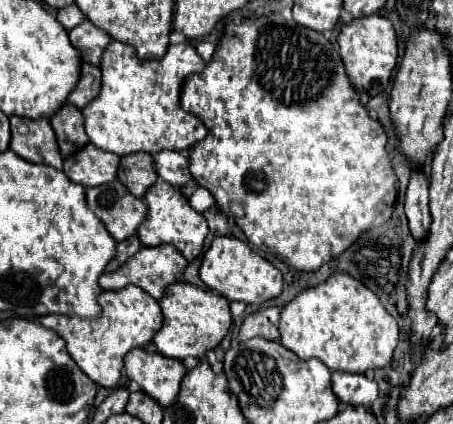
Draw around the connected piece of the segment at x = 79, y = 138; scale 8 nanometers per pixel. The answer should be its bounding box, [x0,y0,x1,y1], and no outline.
[52,102,88,158]

